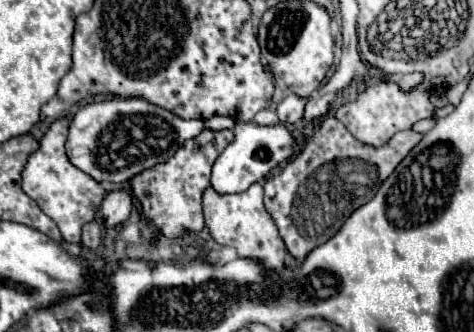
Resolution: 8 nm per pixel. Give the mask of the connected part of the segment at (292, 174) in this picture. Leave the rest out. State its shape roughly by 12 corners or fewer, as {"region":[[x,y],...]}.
{"region":[[325,116],[265,188],[301,262],[421,142],[357,142]]}

